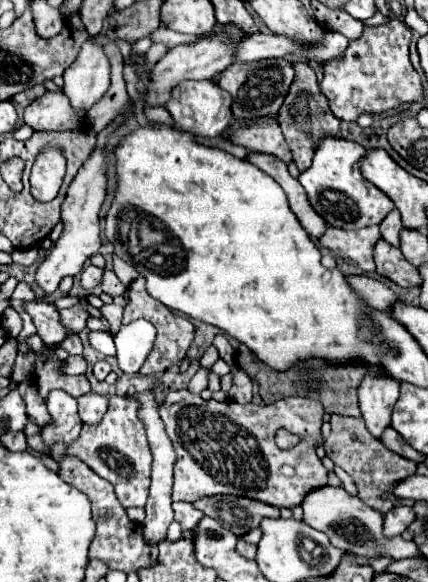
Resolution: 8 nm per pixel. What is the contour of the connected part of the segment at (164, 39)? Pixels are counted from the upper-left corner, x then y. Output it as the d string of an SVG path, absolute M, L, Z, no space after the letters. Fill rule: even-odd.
M159 26L149 38L153 40L153 44L163 44L167 50L171 50L171 48L175 48L175 46L179 46L179 44L193 44L193 42L197 42L199 38L205 38L205 36L177 34L177 32L173 32L173 30L165 28L165 26Z

